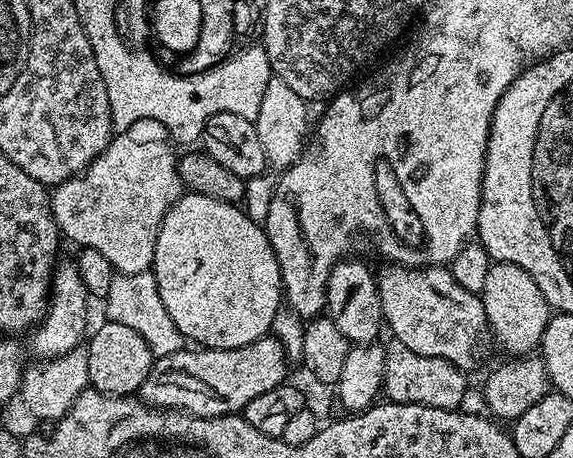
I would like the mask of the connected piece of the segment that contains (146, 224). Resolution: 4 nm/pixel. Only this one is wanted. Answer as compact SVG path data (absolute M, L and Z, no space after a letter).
M141 119L137 123L133 123L133 127L120 130L112 136L111 141L107 144L107 149L100 157L95 158L86 169L77 177L70 177L67 181L62 181L59 185L54 186L51 193L51 210L55 216L55 222L59 228L60 234L64 238L67 237L71 241L76 241L76 246L92 249L93 251L101 251L101 255L105 255L105 259L109 259L109 263L114 267L116 273L124 273L125 275L137 275L138 273L148 272L155 264L155 248L157 247L157 235L161 223L165 219L165 215L170 211L175 202L181 196L181 186L179 183L179 163L177 160L176 146L169 140L167 129L161 123L157 123L153 119Z

